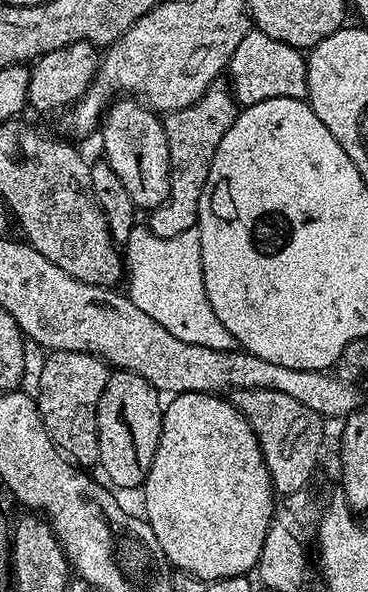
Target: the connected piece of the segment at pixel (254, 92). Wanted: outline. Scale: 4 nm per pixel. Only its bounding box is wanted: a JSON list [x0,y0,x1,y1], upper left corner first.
[227,28,308,106]

